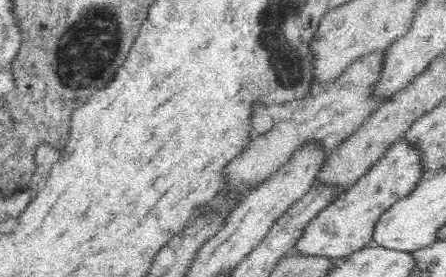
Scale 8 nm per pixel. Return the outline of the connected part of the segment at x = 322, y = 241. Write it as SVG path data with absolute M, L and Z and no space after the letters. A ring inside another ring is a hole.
M401 139L396 141L356 183L338 194L332 203L310 220L290 254L334 261L371 245L372 231L380 215L398 199L408 195L421 177L417 151Z

